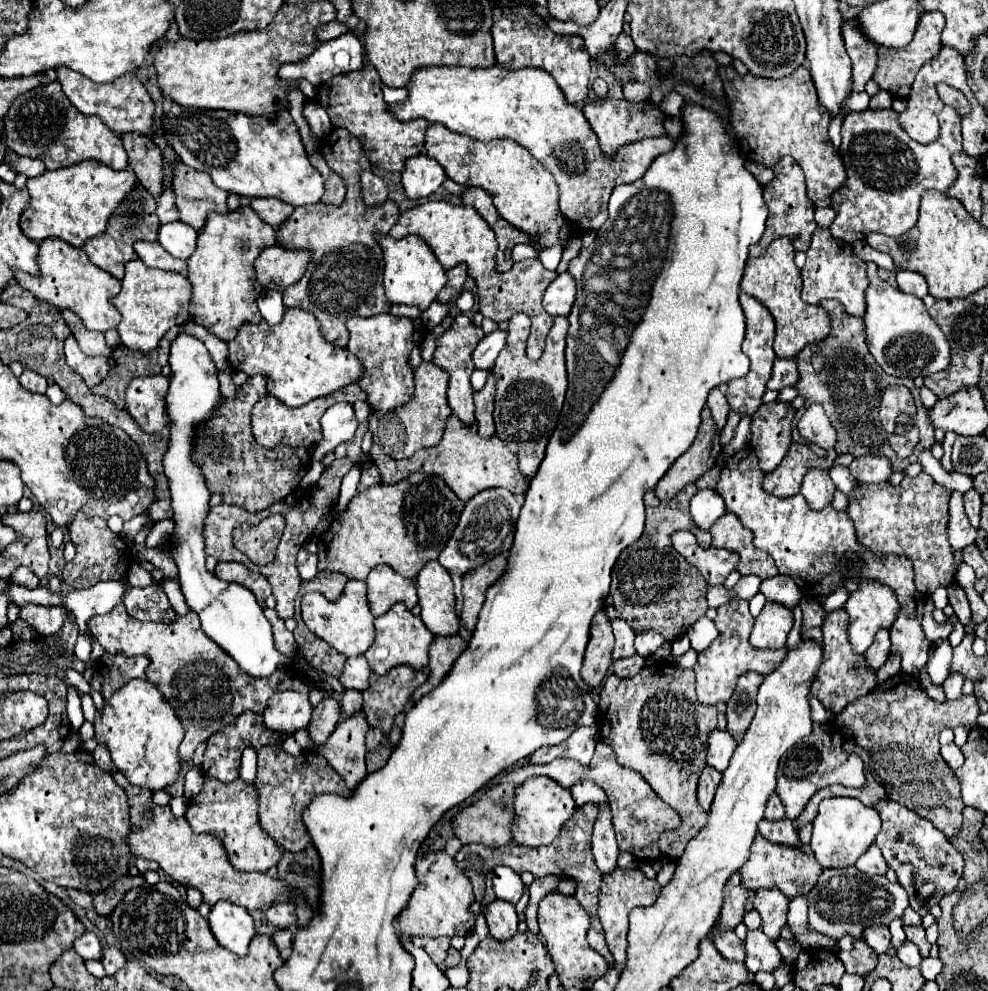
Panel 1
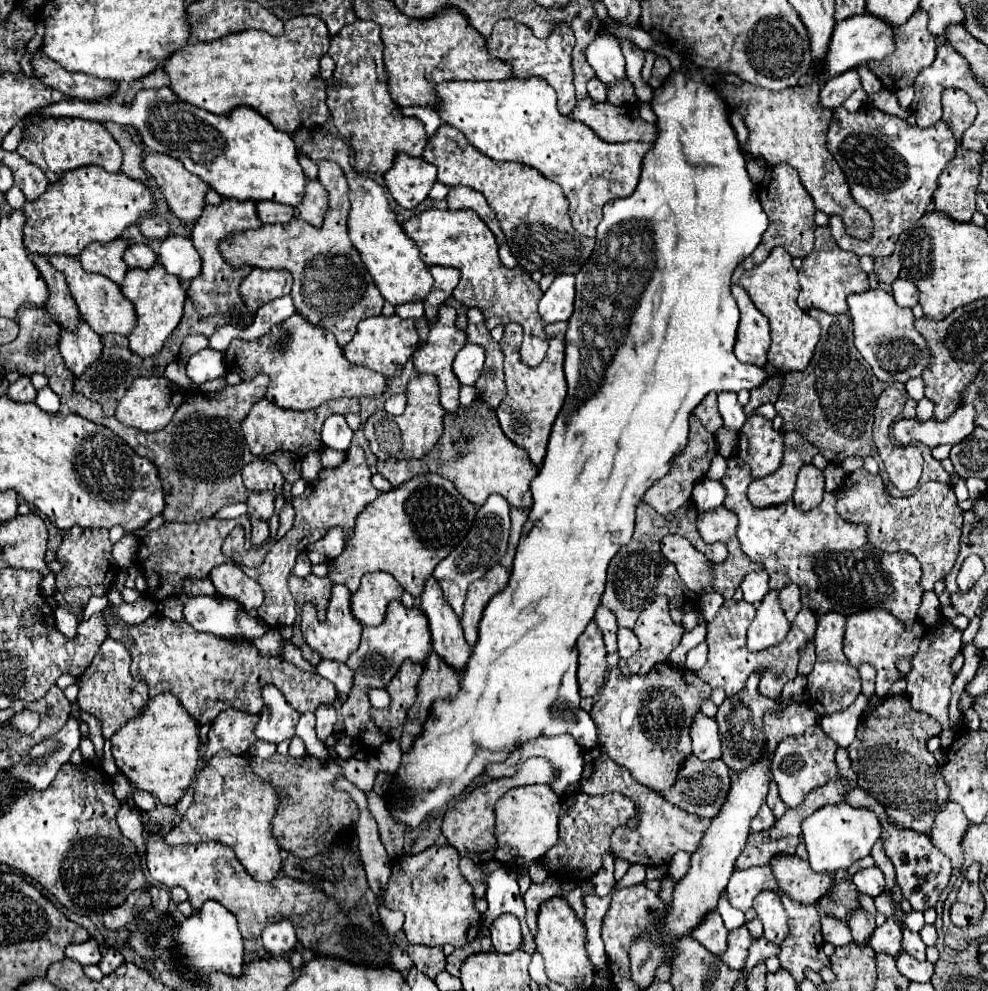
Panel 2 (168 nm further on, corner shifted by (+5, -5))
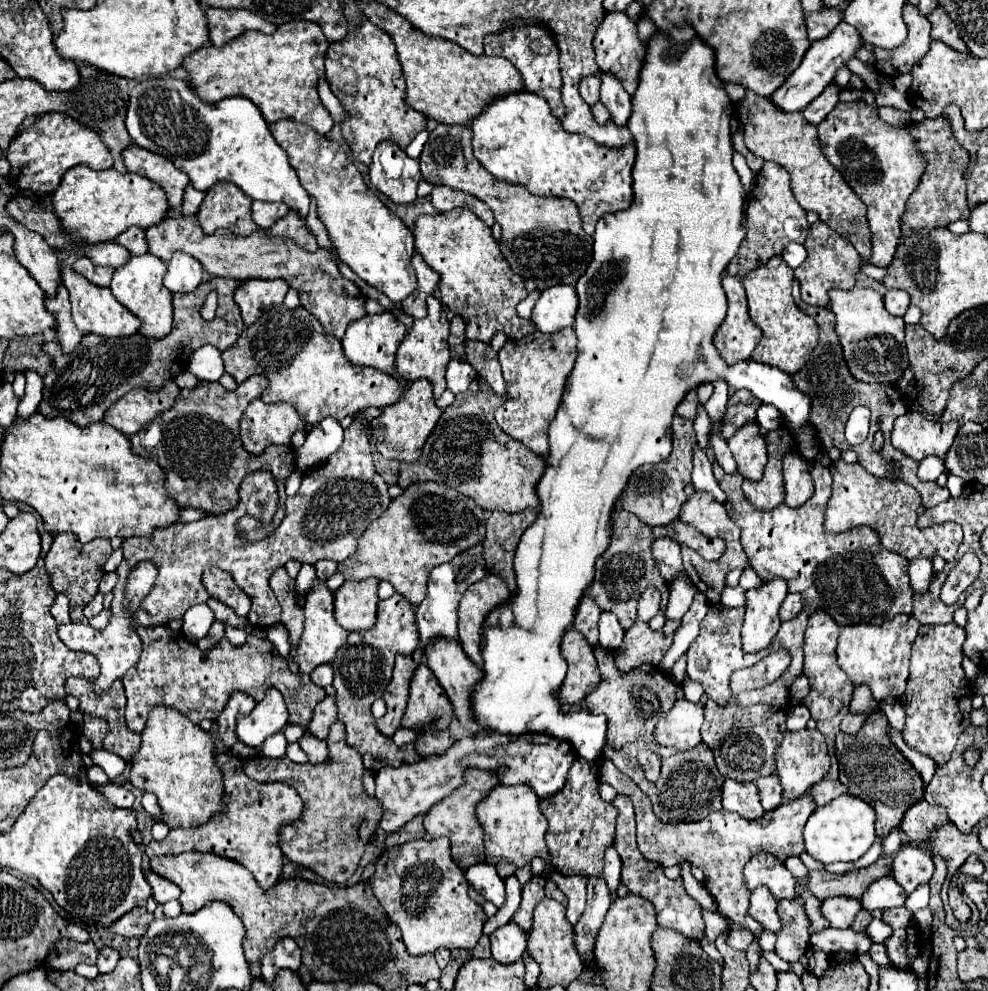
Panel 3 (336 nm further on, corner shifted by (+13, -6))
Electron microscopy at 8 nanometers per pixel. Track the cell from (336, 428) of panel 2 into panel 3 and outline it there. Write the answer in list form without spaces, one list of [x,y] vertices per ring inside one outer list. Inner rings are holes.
[[[324,418],[306,434],[304,446],[298,450],[296,466],[300,472],[308,472],[310,468],[318,468],[324,464],[330,454],[334,454],[344,440],[344,430],[338,420]]]

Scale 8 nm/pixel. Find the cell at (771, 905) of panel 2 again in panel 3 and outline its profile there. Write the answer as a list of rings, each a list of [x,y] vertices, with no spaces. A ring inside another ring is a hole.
[[[764,886],[756,888],[750,896],[750,916],[754,920],[758,920],[766,930],[778,934],[778,930],[782,928],[780,916],[776,912],[776,898],[770,894],[770,890],[766,890]]]

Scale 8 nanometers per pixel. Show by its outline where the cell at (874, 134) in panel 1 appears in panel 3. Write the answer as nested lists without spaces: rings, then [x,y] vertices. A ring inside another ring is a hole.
[[[844,88],[840,92],[834,110],[818,124],[818,140],[828,162],[866,204],[872,232],[870,264],[886,268],[902,236],[900,224],[906,212],[906,200],[918,188],[922,172],[926,170],[926,158],[920,154],[916,140],[906,128],[894,128],[878,118],[874,94],[866,88]]]

